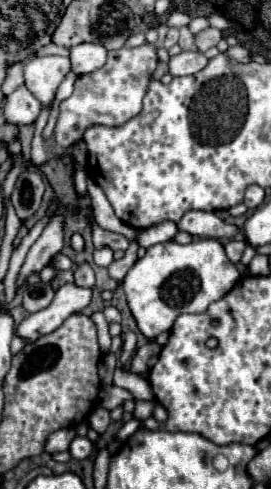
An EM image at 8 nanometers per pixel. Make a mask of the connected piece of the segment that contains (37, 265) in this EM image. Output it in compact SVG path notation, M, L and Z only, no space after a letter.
M52 216L48 226L44 228L42 236L32 244L26 262L20 268L16 288L26 284L32 274L38 274L50 260L64 248L64 230L62 230L62 216Z

